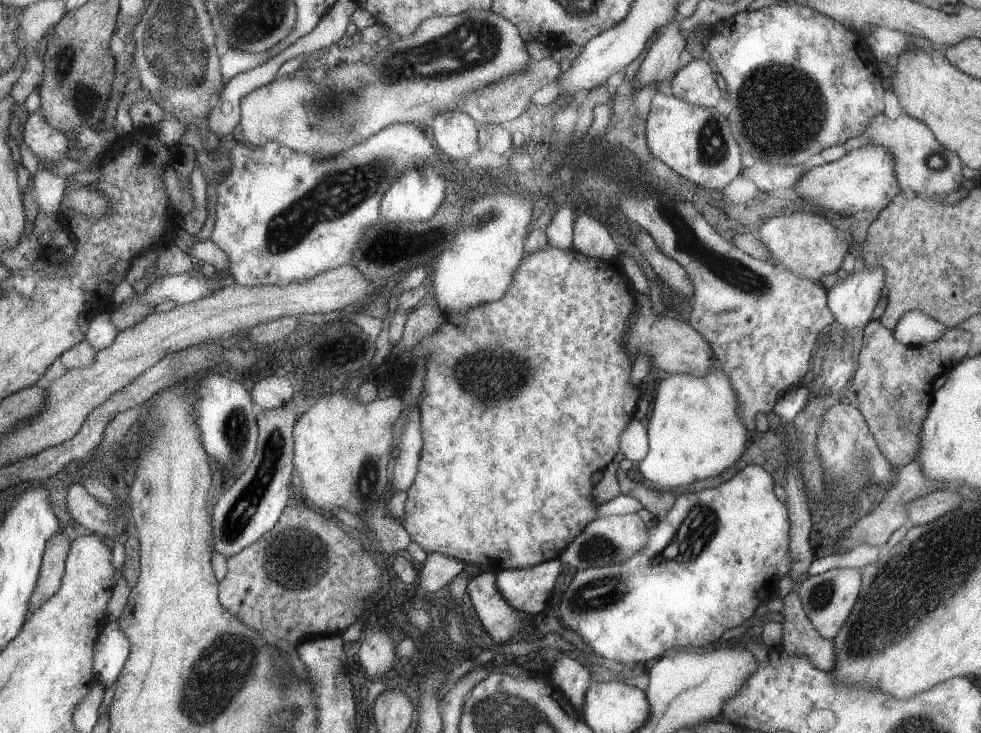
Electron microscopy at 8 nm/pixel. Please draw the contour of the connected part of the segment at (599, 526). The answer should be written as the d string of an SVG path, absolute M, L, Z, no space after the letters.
M636 513L603 515L585 525L582 532L559 554L561 564L576 571L589 567L621 564L647 544L649 531Z

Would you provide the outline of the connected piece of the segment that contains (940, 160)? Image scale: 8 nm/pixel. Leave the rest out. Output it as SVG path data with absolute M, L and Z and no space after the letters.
M877 114L869 120L860 136L862 135L866 137L867 144L885 146L893 154L895 178L900 189L909 188L922 197L930 194L947 195L959 188L963 182L962 162L957 158L957 154L945 150L935 138L934 131L915 118L898 114L895 119L890 119L883 114Z

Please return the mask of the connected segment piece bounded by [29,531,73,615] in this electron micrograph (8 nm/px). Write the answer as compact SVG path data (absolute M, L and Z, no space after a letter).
M57 532L49 542L47 542L47 550L44 554L43 570L37 582L37 588L31 602L29 602L29 615L37 612L51 596L55 596L66 573L66 562L71 545L69 537L62 532Z

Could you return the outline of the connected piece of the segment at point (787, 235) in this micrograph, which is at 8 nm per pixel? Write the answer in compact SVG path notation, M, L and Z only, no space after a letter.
M799 209L790 214L771 217L758 228L759 242L771 252L769 264L781 270L810 281L819 281L819 277L829 272L837 272L839 264L847 254L847 244L835 234L835 228L819 214L803 212Z

